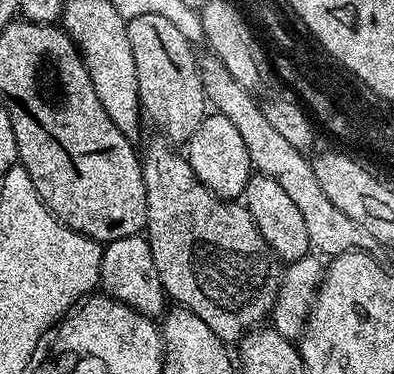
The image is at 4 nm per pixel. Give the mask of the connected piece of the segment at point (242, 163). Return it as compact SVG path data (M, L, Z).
M219 113L205 114L198 129L187 141L186 158L198 181L202 181L202 185L209 187L222 199L239 200L244 194L249 177L254 174L250 153L246 153L246 144L238 133L238 125L234 125L230 117Z

